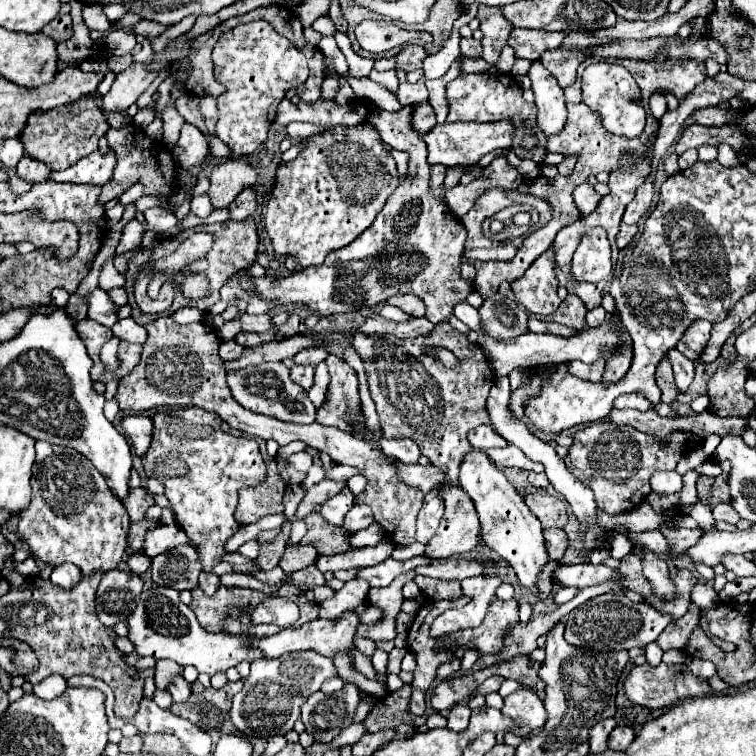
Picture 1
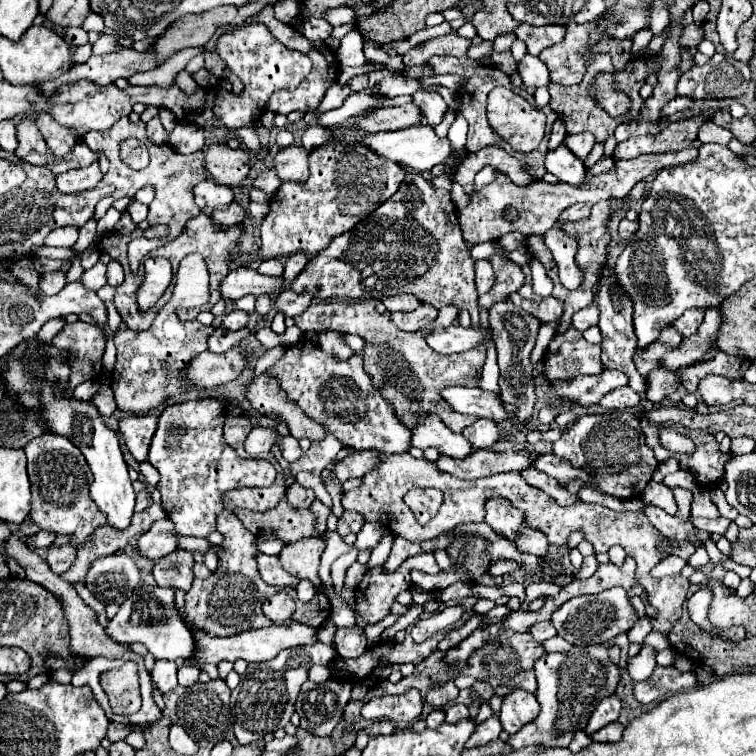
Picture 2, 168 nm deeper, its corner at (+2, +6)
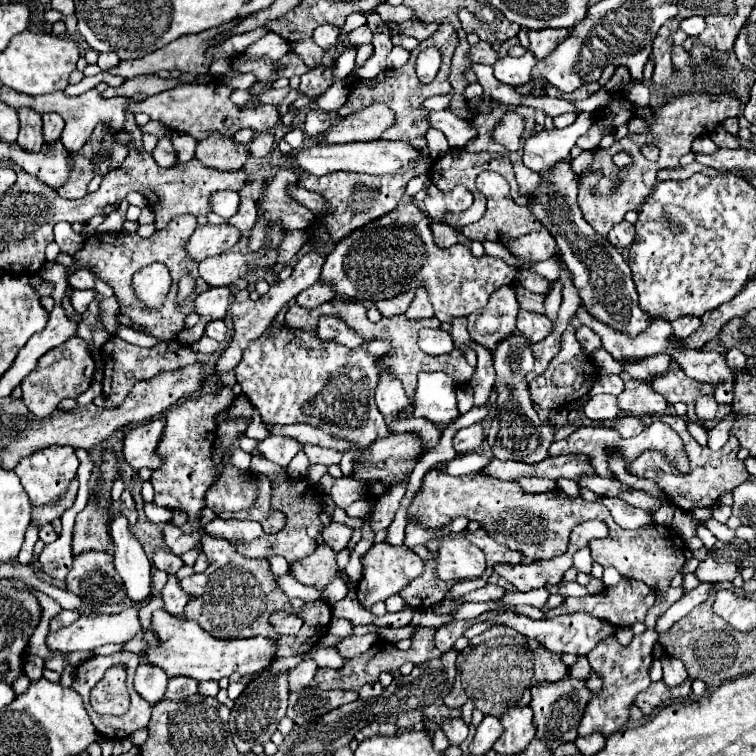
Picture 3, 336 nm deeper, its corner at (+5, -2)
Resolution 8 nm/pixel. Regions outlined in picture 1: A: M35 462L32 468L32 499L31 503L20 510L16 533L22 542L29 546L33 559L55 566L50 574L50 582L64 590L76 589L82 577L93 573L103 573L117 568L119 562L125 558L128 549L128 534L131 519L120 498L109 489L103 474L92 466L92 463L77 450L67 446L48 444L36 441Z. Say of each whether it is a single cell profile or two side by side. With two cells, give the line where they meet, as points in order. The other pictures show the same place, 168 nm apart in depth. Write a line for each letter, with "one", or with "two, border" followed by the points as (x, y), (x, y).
A: two, border (55, 566), (65, 562), (73, 563), (80, 570), (82, 576)

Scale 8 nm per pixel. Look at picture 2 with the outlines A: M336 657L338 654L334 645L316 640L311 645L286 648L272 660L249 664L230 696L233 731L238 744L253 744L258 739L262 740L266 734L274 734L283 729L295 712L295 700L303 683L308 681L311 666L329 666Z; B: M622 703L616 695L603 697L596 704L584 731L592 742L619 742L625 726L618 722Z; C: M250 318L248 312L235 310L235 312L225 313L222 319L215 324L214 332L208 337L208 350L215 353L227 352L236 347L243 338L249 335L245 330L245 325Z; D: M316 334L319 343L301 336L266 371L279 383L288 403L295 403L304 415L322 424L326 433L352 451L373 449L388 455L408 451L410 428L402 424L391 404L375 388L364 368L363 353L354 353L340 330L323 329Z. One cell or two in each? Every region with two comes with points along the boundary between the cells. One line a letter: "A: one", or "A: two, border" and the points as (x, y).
A: one
B: two, border (617, 721), (611, 721), (603, 725), (590, 736)
C: two, border (218, 323), (228, 330), (244, 329)
D: two, border (319, 343), (318, 345), (321, 348), (331, 352), (341, 360), (349, 358), (353, 352)

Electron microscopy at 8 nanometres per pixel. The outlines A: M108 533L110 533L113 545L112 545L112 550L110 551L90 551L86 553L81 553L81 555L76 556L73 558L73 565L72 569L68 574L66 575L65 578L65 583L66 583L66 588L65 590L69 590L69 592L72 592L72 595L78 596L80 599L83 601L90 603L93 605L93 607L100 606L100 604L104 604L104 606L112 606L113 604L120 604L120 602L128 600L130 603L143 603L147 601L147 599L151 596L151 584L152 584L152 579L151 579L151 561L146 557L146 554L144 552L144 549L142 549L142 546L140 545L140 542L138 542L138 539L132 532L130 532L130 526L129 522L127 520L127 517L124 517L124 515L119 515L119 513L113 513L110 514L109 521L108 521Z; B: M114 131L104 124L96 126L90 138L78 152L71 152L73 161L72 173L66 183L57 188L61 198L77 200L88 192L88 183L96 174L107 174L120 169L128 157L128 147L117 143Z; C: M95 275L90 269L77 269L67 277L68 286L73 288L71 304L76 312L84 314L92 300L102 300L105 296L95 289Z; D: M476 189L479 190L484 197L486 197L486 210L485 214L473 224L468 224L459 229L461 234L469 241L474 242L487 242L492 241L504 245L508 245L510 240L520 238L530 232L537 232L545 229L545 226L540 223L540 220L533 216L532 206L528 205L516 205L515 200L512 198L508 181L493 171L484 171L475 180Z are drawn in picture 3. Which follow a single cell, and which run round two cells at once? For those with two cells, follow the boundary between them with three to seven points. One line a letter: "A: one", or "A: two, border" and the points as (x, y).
A: two, border (111, 551), (112, 563), (123, 581), (124, 594), (127, 599)
B: one
C: two, border (73, 290), (75, 288), (91, 288), (95, 292), (93, 295), (95, 298)
D: one

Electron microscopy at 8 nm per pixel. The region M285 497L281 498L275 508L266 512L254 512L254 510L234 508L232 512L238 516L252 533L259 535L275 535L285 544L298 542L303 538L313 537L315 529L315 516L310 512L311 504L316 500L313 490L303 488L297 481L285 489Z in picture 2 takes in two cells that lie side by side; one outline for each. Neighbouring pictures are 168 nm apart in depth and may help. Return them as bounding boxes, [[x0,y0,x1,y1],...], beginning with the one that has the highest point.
[[285,481,316,509],[232,497,315,544]]

